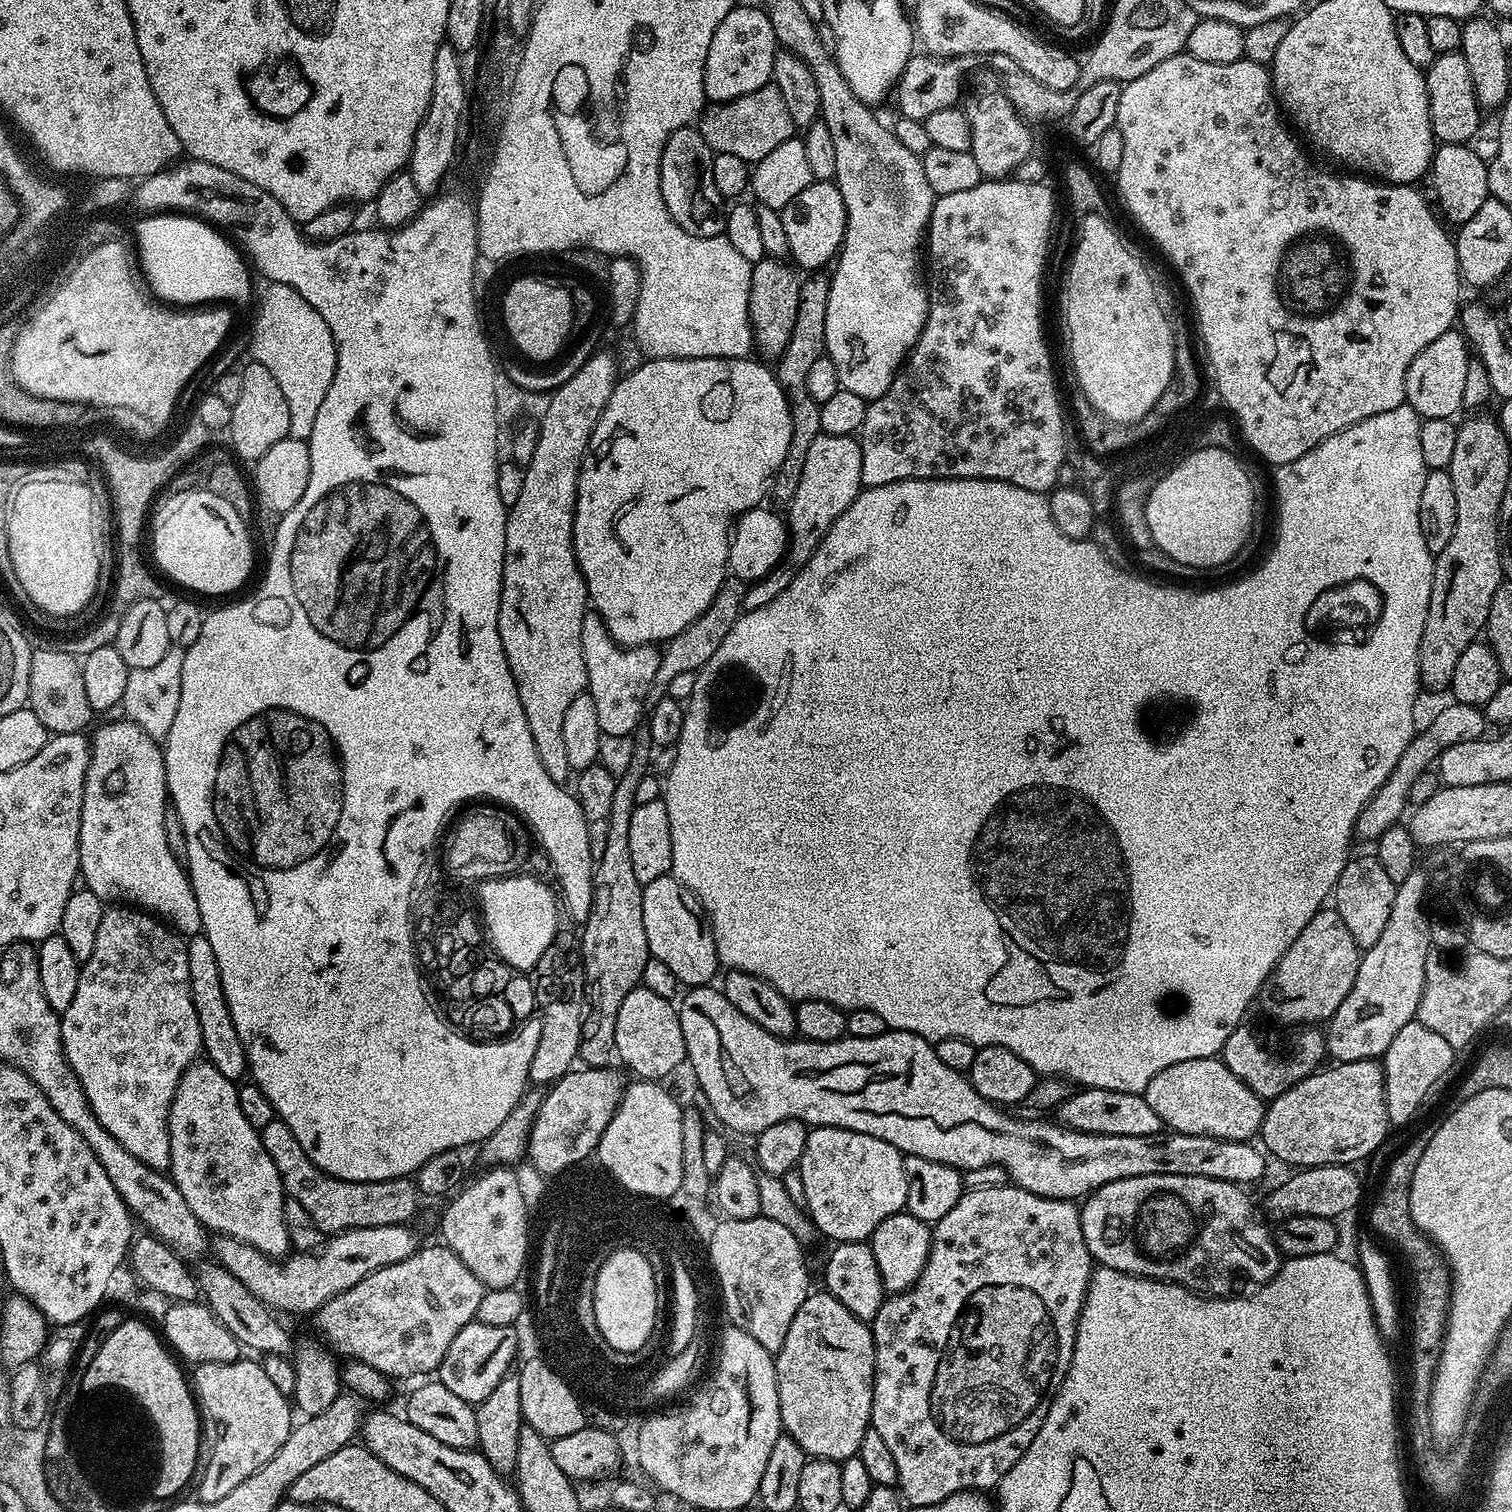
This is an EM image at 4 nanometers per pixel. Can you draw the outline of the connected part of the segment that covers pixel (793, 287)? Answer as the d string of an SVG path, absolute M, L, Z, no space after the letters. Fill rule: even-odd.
M765 258L752 265L750 282L750 302L748 317L752 323L752 339L757 349L761 348L768 356L779 358L786 350L794 331L798 313L801 277L796 277L791 263L780 258ZM793 272L793 273L792 273Z

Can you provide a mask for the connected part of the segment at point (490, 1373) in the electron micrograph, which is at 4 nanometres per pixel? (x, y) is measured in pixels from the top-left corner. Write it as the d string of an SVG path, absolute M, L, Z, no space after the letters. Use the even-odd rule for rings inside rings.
M475 1322L462 1326L462 1330L454 1334L454 1342L450 1342L446 1358L442 1358L438 1369L439 1383L445 1384L453 1394L458 1394L458 1398L473 1406L490 1398L494 1386L509 1375L511 1368L508 1367L516 1356L516 1331L515 1327L486 1326Z

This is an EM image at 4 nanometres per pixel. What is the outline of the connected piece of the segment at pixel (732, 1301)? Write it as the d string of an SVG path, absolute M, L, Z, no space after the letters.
M762 1215L745 1220L721 1219L721 1224L710 1232L712 1255L719 1269L721 1284L727 1293L732 1316L739 1320L738 1328L746 1330L750 1338L762 1342L767 1352L779 1352L786 1342L786 1330L798 1314L798 1306L810 1294L808 1264L804 1261L802 1244L780 1222Z

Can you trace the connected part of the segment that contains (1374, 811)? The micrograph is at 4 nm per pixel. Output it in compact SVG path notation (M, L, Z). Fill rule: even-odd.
M1448 702L1448 705L1429 722L1425 732L1420 730L1413 735L1412 741L1408 743L1402 754L1402 758L1398 758L1398 766L1394 766L1390 778L1386 778L1386 782L1382 782L1382 786L1372 795L1370 802L1366 802L1366 806L1356 823L1355 835L1359 839L1361 836L1362 839L1369 840L1369 842L1379 840L1382 834L1386 834L1386 830L1397 825L1399 820L1396 819L1400 815L1402 815L1401 817L1405 815L1404 808L1409 807L1408 795L1414 778L1418 778L1418 774L1429 771L1437 763L1438 757L1444 749L1462 742L1483 740L1487 733L1484 731L1489 731L1489 728L1490 725L1485 720L1483 711L1477 705Z

